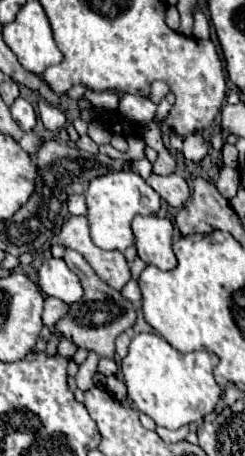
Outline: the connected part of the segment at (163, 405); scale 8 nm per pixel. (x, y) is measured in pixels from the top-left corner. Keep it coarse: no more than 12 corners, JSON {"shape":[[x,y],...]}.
{"shape":[[136,334],[120,370],[156,426],[200,422],[222,394],[206,350]]}

